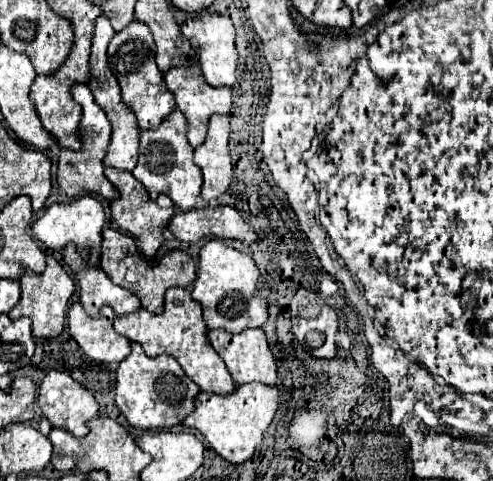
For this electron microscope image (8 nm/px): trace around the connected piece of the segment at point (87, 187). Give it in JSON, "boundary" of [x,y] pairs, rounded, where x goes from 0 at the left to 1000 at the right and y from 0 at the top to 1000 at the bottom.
{"boundary":[[[156,170],[144,179],[148,208],[168,225],[164,241],[164,312],[124,312],[120,337],[116,337],[116,383],[140,403],[140,407],[168,407],[168,403],[197,403],[217,416],[229,416],[241,407],[237,391],[213,370],[209,362],[209,324],[221,304],[225,287],[225,258],[213,241],[213,233],[189,212],[189,195],[176,175]]]}

